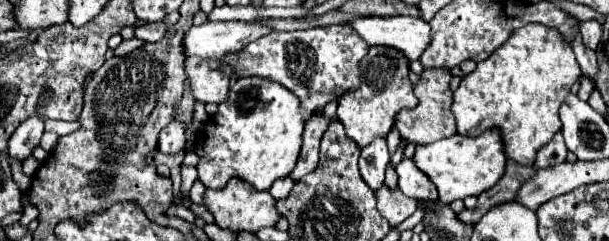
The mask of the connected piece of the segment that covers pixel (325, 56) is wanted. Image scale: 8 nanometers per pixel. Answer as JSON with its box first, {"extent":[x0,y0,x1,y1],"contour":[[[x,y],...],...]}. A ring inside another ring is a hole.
{"extent":[223,25,369,119],"contour":[[[349,25],[313,27],[291,33],[271,31],[249,43],[237,55],[229,55],[223,63],[233,65],[239,77],[259,75],[291,87],[291,91],[301,99],[305,119],[309,119],[313,111],[359,85],[359,61],[367,55],[367,47],[369,45]]]}

